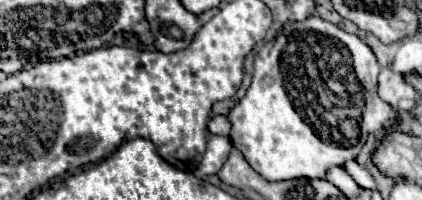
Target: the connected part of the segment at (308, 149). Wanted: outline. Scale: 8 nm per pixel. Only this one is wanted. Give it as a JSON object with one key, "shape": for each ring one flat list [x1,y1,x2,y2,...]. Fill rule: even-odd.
{"shape":[[311,16,311,18,303,20,303,22,291,22,291,26,285,26,269,44,265,44,259,50,259,54,255,58,253,82,251,82,247,94,235,104,235,108,227,116,231,120,231,124,233,124,229,138,233,142,233,146,243,154,243,158,249,162,249,166,257,174,261,174,265,180,277,182,277,180,293,180,293,178,327,178,329,168,333,168,333,166,343,168,343,164,347,160,355,160,357,158,357,154,361,152,361,148,363,148,365,140,369,138,369,134,377,134,377,132,381,132,381,130,385,130,389,126,397,126,401,122,397,110,393,110,377,94,377,72,379,72,379,62,377,62,373,50,359,36,347,34,339,26,335,26,331,22,325,22,319,16]]}

